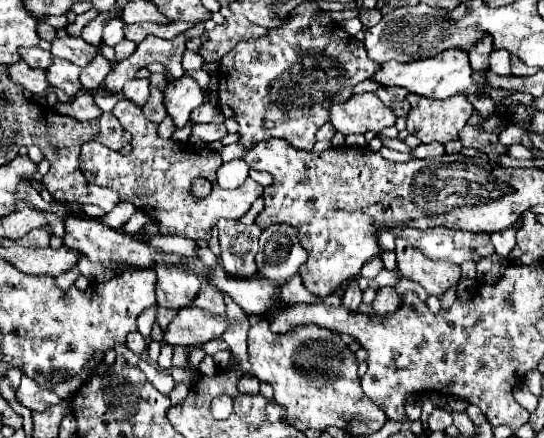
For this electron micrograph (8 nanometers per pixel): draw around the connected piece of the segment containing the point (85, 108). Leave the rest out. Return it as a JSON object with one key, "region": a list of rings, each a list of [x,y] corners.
{"region":[[[80,94],[74,98],[74,102],[56,102],[54,112],[74,116],[76,120],[94,120],[102,114],[102,110],[94,104],[92,94]]]}

